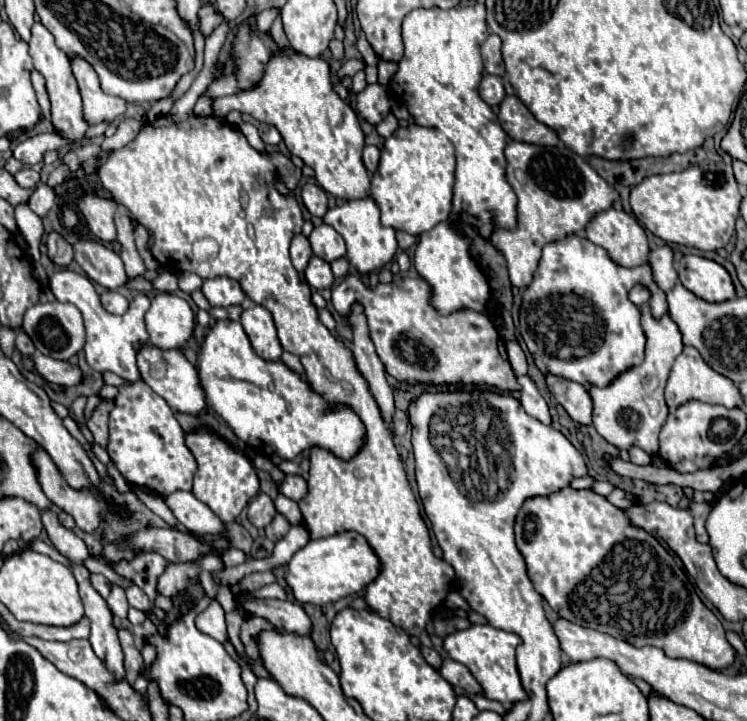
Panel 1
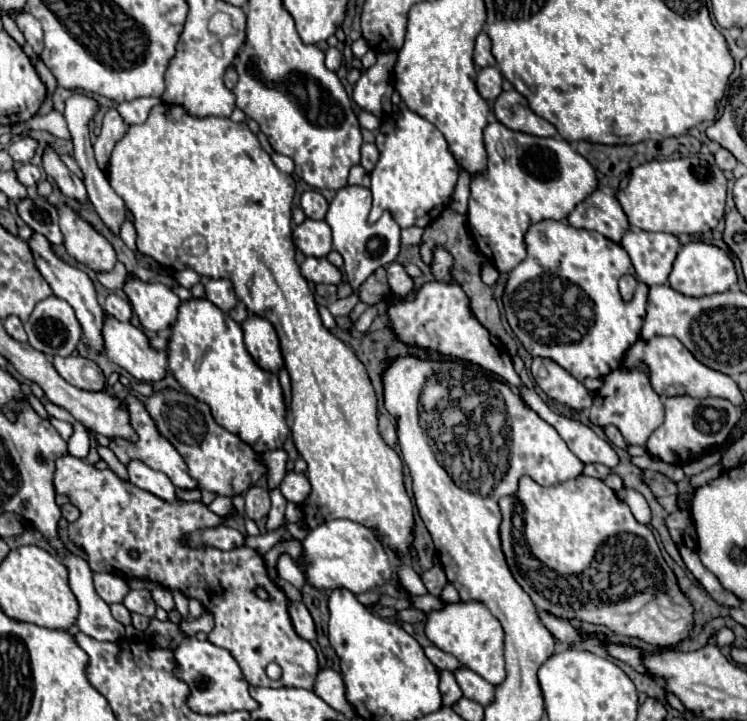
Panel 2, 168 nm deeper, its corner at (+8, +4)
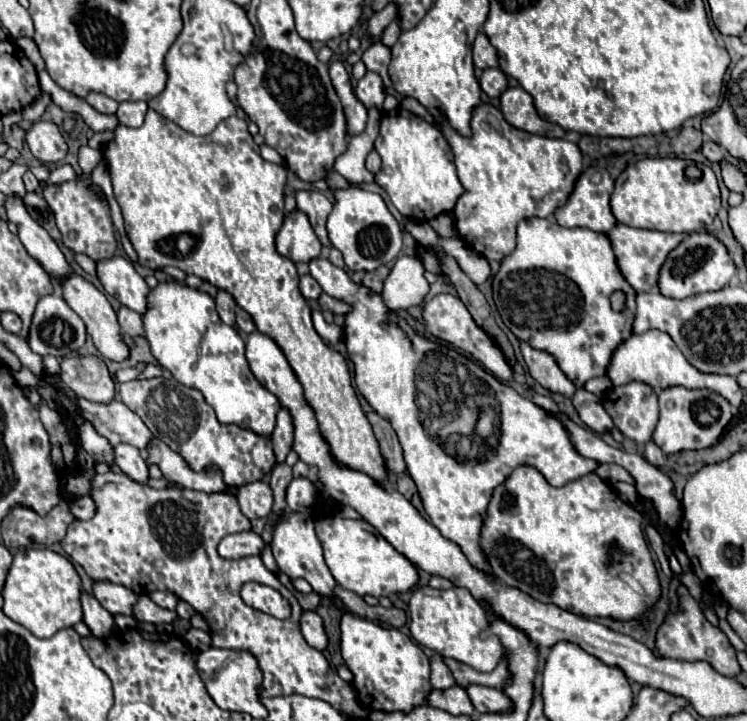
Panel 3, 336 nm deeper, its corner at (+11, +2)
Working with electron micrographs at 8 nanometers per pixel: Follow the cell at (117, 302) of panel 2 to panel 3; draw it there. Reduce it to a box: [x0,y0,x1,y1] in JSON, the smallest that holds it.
[119,307,145,339]

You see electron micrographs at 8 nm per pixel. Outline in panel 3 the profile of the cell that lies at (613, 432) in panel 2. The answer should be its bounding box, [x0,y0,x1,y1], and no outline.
[571,389,613,433]

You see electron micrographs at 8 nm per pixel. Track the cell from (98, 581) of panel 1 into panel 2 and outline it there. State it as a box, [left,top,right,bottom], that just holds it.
[94,573,128,603]

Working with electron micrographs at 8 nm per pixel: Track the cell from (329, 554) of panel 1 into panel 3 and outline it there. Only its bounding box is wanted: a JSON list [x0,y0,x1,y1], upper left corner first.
[315,517,419,597]

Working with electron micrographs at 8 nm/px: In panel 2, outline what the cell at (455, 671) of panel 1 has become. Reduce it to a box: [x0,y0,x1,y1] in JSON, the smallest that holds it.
[454,667,494,705]

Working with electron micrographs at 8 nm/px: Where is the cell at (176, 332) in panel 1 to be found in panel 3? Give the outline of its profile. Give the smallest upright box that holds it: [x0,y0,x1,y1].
[97,257,149,313]

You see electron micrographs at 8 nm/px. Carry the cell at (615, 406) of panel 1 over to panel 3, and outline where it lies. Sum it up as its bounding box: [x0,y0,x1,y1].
[603,383,657,443]

